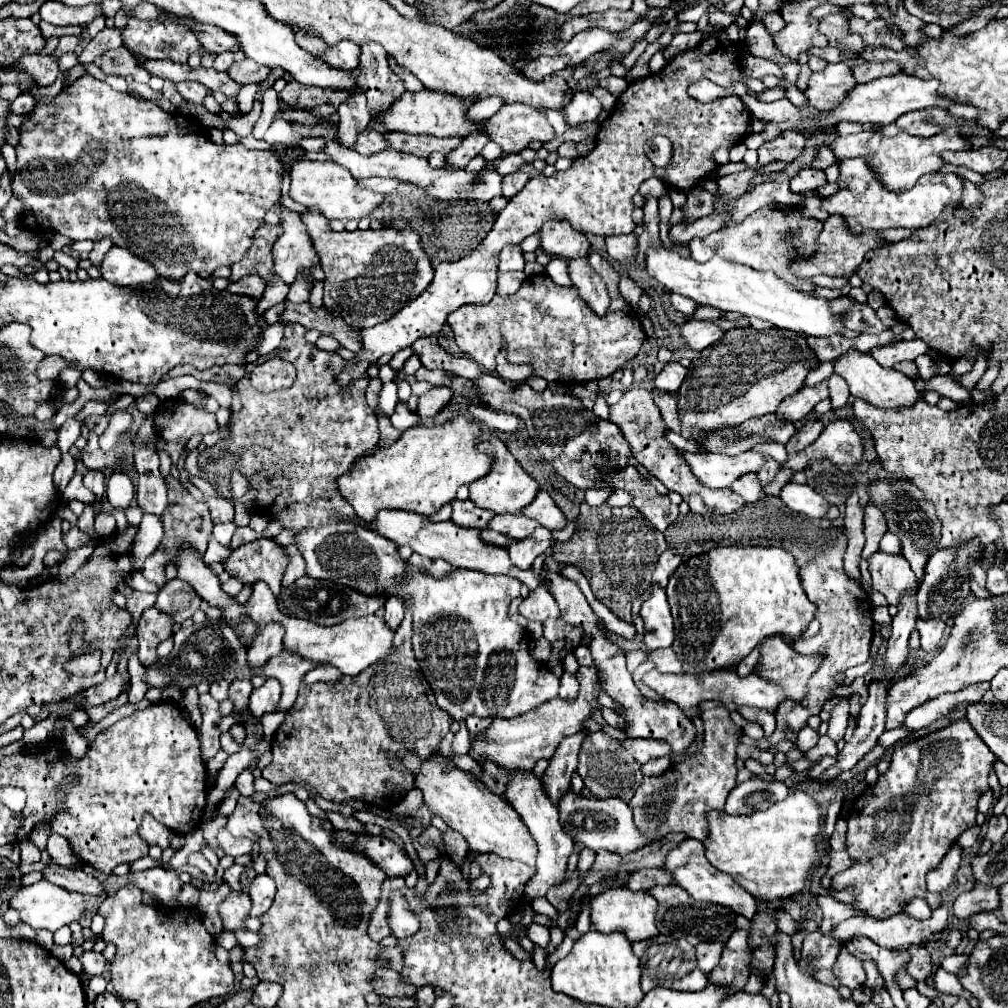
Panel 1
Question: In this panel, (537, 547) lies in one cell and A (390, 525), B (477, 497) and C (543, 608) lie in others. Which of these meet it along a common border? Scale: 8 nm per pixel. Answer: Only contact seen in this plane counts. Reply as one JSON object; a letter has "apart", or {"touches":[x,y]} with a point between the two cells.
{"A":{"touches":[515,564]},"B":"apart","C":"apart"}

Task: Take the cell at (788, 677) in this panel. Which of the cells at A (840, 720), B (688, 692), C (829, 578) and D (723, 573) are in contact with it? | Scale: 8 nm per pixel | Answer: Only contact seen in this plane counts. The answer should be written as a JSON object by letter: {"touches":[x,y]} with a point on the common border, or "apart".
{"A":"apart","B":{"touches":[773,681]},"C":{"touches":[813,672]},"D":{"touches":[769,636]}}

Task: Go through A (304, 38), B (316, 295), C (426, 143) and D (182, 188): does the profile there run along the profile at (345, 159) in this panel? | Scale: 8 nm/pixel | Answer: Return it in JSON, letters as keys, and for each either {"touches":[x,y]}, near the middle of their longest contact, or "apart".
{"A":"apart","B":"apart","C":{"touches":[408,152]},"D":"apart"}

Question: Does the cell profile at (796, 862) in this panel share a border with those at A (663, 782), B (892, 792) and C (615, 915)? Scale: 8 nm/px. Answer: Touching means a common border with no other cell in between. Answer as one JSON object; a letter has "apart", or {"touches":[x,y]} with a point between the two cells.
{"A":{"touches":[707,821]},"B":"apart","C":"apart"}

